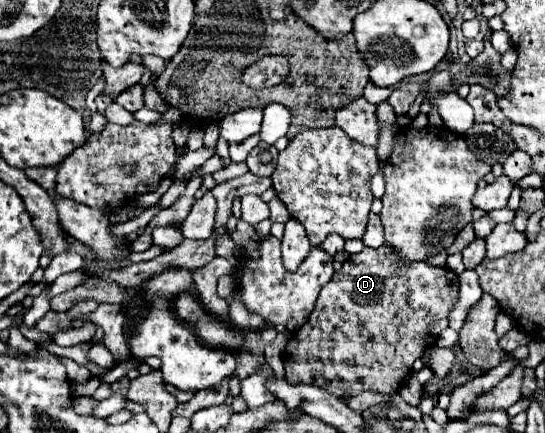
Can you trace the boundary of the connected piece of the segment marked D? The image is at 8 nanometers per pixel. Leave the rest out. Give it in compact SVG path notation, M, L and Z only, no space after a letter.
M384 245L378 249L364 247L360 253L350 255L350 259L342 263L342 269L334 273L332 281L322 287L316 311L312 311L304 327L292 335L292 341L288 341L284 351L286 379L290 383L312 383L338 397L360 395L362 391L396 393L410 375L414 361L420 359L448 327L446 317L454 301L454 279L458 279L454 271L430 263L412 263L402 277L396 277Z

